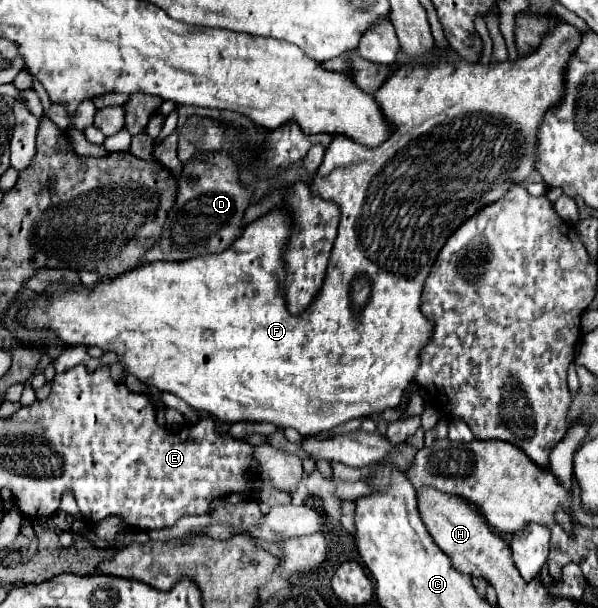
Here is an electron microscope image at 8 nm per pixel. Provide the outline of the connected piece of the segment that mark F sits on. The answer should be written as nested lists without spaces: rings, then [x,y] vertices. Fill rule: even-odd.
[[[561,23],[543,37],[543,43],[539,45],[537,51],[533,51],[525,57],[517,57],[517,61],[489,63],[489,65],[467,63],[467,61],[461,61],[461,63],[443,61],[443,63],[433,65],[433,67],[419,67],[417,65],[417,67],[401,67],[399,71],[395,71],[395,75],[391,75],[381,85],[381,89],[375,93],[375,99],[377,99],[383,115],[387,117],[389,123],[395,125],[395,133],[377,149],[363,147],[363,145],[359,145],[347,137],[337,135],[325,153],[325,159],[323,159],[323,163],[315,175],[315,181],[311,183],[313,193],[319,193],[323,199],[335,201],[341,207],[341,223],[339,223],[339,235],[337,235],[335,245],[333,245],[333,255],[329,259],[325,285],[323,285],[321,293],[317,295],[317,299],[307,307],[307,311],[301,317],[293,317],[285,307],[285,297],[283,297],[283,287],[281,287],[281,283],[283,283],[281,273],[285,273],[285,269],[283,269],[281,255],[285,251],[285,243],[289,239],[291,229],[289,229],[287,213],[283,213],[281,209],[275,209],[275,211],[255,219],[253,223],[249,223],[247,229],[243,231],[241,239],[237,239],[223,253],[203,255],[203,257],[195,257],[195,259],[189,259],[183,263],[163,263],[163,261],[147,263],[147,265],[141,265],[137,269],[131,269],[131,271],[119,275],[111,283],[97,283],[95,289],[85,287],[85,285],[73,285],[71,289],[67,289],[65,285],[51,285],[49,291],[45,291],[45,295],[43,295],[45,299],[29,302],[29,309],[26,304],[22,305],[17,310],[17,319],[20,323],[25,323],[27,329],[39,329],[39,327],[51,329],[61,341],[65,341],[69,345],[97,345],[103,351],[115,353],[125,363],[127,371],[133,373],[143,383],[153,385],[161,391],[169,391],[169,393],[181,397],[183,401],[187,401],[193,409],[207,411],[207,413],[211,413],[211,417],[215,417],[223,423],[267,421],[267,423],[275,423],[277,427],[283,427],[283,429],[293,427],[301,435],[311,435],[311,433],[319,433],[319,431],[331,431],[333,427],[343,425],[351,419],[359,419],[365,415],[381,413],[385,409],[401,407],[403,393],[415,375],[415,367],[419,367],[419,347],[423,347],[423,343],[427,341],[427,335],[431,335],[431,323],[427,323],[427,319],[423,319],[423,313],[419,311],[419,299],[421,299],[425,277],[431,271],[431,263],[435,263],[435,255],[439,253],[443,243],[449,239],[449,235],[465,219],[475,215],[487,203],[493,203],[499,197],[503,197],[507,187],[521,185],[535,171],[535,167],[533,167],[533,163],[535,163],[535,131],[537,131],[545,111],[549,111],[549,107],[557,105],[561,95],[563,95],[563,73],[561,71],[563,71],[563,65],[567,63],[567,57],[577,47],[577,43],[579,43],[579,31],[573,25]]]

